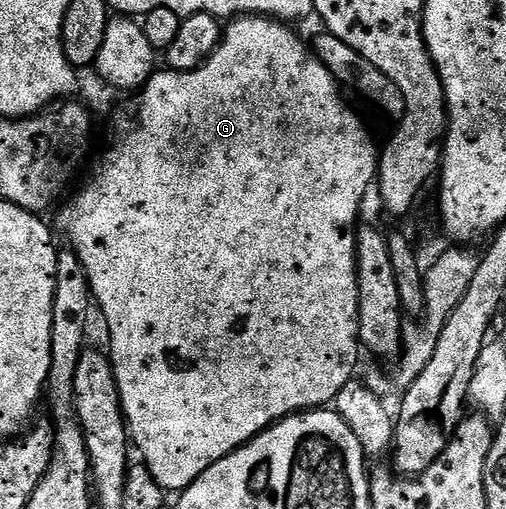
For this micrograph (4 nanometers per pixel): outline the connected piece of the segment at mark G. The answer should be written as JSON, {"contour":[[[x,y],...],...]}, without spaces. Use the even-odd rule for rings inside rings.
{"contour":[[[241,16],[227,23],[223,31],[223,38],[211,57],[196,70],[180,73],[171,68],[165,69],[165,74],[156,72],[147,82],[147,85],[139,91],[140,107],[121,124],[117,130],[108,134],[108,147],[104,150],[104,159],[96,170],[96,175],[85,184],[84,190],[80,190],[72,198],[72,203],[60,214],[60,226],[68,237],[67,245],[78,256],[78,260],[86,268],[88,283],[92,289],[92,296],[95,305],[104,313],[104,322],[108,325],[108,338],[112,341],[110,357],[114,376],[120,393],[120,403],[124,409],[124,421],[128,424],[128,432],[131,441],[140,449],[139,456],[149,472],[165,492],[183,492],[192,483],[206,472],[218,460],[222,460],[227,454],[233,454],[256,438],[261,432],[268,429],[283,418],[289,418],[291,414],[299,414],[317,408],[327,407],[335,403],[336,397],[342,388],[346,387],[348,381],[354,378],[357,373],[356,361],[362,355],[360,344],[360,329],[358,328],[358,276],[356,275],[356,232],[360,218],[360,201],[368,194],[368,185],[375,183],[378,178],[378,146],[372,143],[370,135],[364,131],[360,118],[354,111],[348,110],[346,103],[340,99],[341,87],[335,78],[332,77],[323,64],[315,57],[310,56],[310,46],[303,42],[295,34],[291,25],[285,24],[275,18],[261,18],[259,16]]]}

